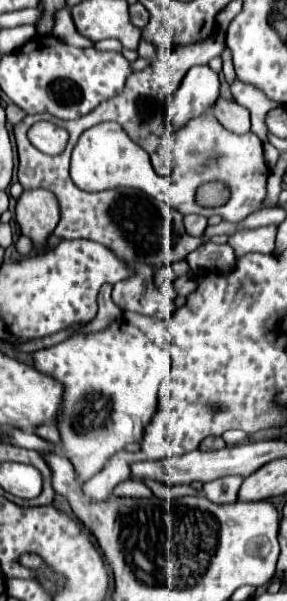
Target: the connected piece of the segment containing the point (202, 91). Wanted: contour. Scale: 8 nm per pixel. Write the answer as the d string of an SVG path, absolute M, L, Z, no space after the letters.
M193 66L177 88L177 94L173 94L173 102L169 102L169 122L173 122L173 130L195 116L201 116L217 98L217 72L209 66Z

